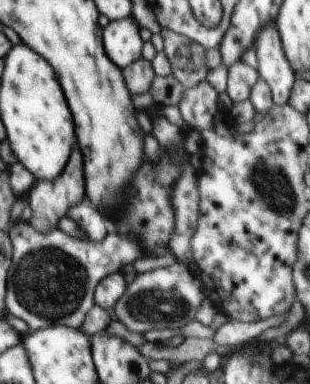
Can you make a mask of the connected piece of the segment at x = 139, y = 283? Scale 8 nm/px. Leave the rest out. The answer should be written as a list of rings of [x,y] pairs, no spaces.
[[[174,263],[169,267],[160,267],[139,274],[127,285],[125,293],[118,299],[111,312],[118,316],[120,322],[132,332],[148,332],[149,330],[166,330],[166,328],[182,328],[196,318],[196,313],[205,299],[201,278],[196,271],[182,263]]]

